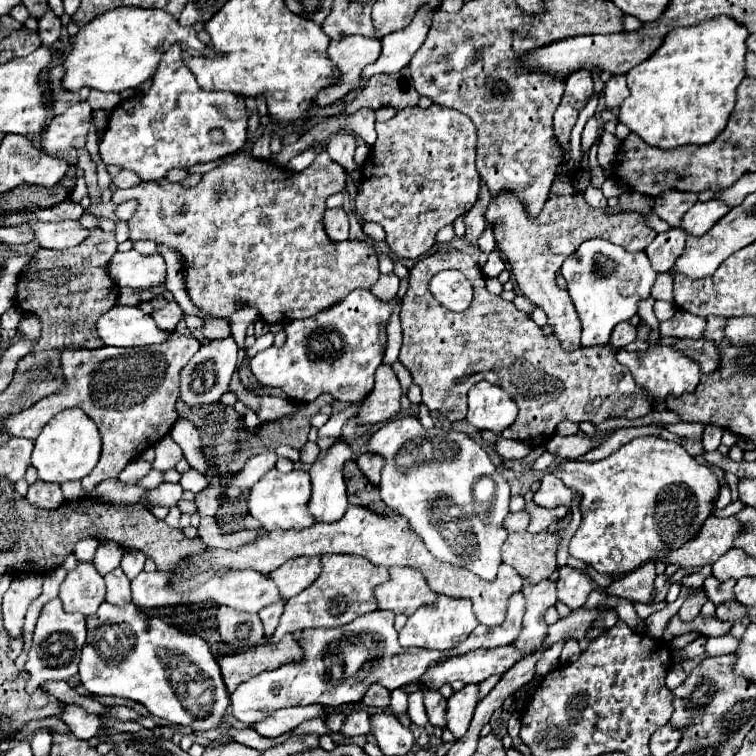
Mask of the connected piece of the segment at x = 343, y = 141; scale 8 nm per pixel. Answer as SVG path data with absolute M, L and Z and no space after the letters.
M337 133L331 137L329 141L329 155L333 161L337 161L339 165L343 165L355 183L361 181L361 173L359 173L359 165L353 161L353 155L355 155L355 137L351 133Z

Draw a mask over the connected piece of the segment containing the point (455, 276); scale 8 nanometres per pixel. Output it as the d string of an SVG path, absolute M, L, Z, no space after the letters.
M441 271L429 283L431 293L451 311L465 311L473 299L473 287L461 271Z

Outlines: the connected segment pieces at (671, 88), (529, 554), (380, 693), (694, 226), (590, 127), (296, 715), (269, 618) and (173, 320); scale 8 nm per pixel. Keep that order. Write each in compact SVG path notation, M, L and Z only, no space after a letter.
M727 15L713 17L691 27L673 29L673 33L665 37L663 45L647 61L625 75L631 95L621 103L619 121L637 133L645 143L661 149L711 143L727 127L727 119L735 107L737 87L745 77L745 39L747 29Z
M511 533L503 545L503 561L535 583L555 571L557 545L557 533Z
M371 685L365 699L363 699L363 705L367 705L367 707L389 707L389 701L391 701L391 693L385 687Z
M711 199L707 203L695 203L683 217L683 229L697 237L705 235L725 213L729 213L729 207L723 201Z
M591 117L583 129L583 139L581 139L581 145L583 145L583 153L589 153L591 145L597 141L599 137L599 127L601 123L597 121L597 117Z
M309 705L309 707L293 707L293 709L277 709L269 717L257 721L253 729L263 737L281 737L283 733L289 733L299 723L315 717L325 717L325 711L321 705Z
M277 603L277 605L271 605L271 607L265 607L265 609L261 609L259 617L261 617L261 621L263 621L265 637L269 637L269 635L273 635L273 633L275 633L281 613L283 613L283 603Z
M171 301L171 303L167 303L167 307L157 309L151 315L157 321L157 327L161 327L165 331L173 331L177 327L177 323L183 319L183 309L175 301Z

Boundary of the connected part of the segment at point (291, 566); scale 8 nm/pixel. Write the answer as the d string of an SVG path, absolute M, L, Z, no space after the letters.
M295 557L275 569L269 577L281 591L281 597L291 599L307 589L321 575L321 559L319 557Z

